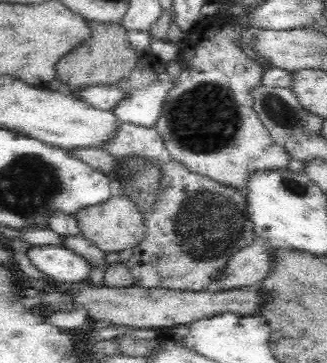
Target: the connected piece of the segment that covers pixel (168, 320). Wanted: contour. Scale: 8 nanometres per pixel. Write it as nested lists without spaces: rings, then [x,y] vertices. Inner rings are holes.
[[[87,280],[81,285],[64,285],[55,284],[55,287],[50,288],[49,291],[41,290],[42,292],[59,291],[67,293],[69,300],[74,303],[78,309],[85,309],[87,311],[87,318],[89,322],[107,321],[111,324],[118,324],[121,326],[132,326],[133,328],[171,328],[172,326],[190,325],[191,323],[200,321],[202,318],[211,318],[216,314],[233,313],[237,316],[255,316],[259,315],[263,306],[267,301],[271,302],[271,297],[262,286],[243,286],[237,289],[216,290],[214,288],[207,288],[203,291],[180,291],[157,287],[156,289],[148,289],[141,287],[123,287],[113,288],[107,285],[91,286],[91,282]]]

